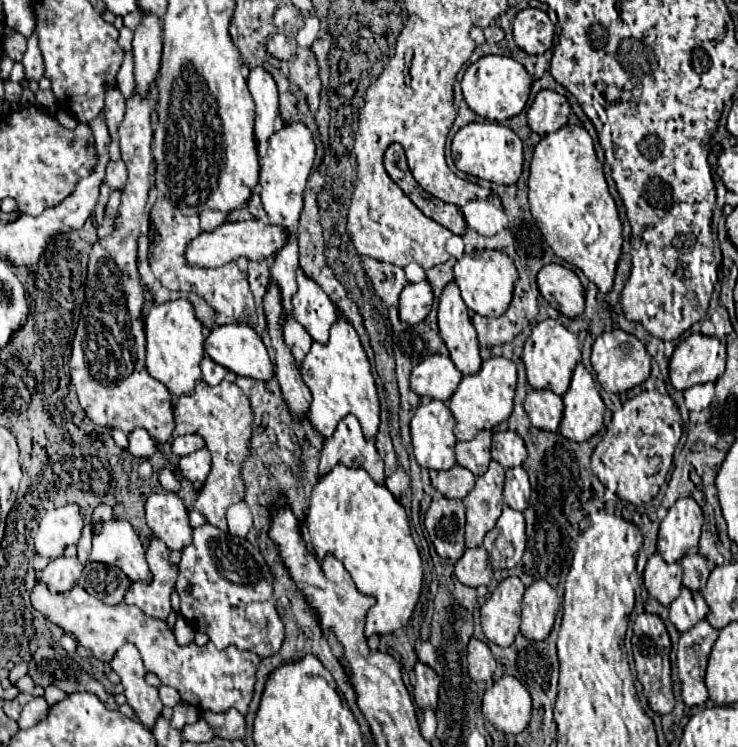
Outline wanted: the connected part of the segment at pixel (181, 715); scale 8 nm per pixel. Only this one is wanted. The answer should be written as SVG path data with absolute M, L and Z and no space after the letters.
M180 702L180 704L174 706L174 714L172 714L170 724L172 724L172 728L182 730L186 724L196 722L198 718L200 718L200 716L198 716L198 708L194 708L194 706L186 704L186 702Z

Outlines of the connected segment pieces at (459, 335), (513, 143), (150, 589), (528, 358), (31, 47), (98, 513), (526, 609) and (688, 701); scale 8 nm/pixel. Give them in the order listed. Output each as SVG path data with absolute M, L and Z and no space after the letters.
M450 282L442 292L438 306L438 326L440 326L440 336L456 368L464 376L476 374L482 366L476 330L472 326L470 316L466 314L464 300L454 282Z
M472 122L456 132L452 140L452 158L458 170L466 174L494 184L516 184L524 164L522 140L508 126L498 122Z
M152 538L146 546L146 560L152 572L152 582L134 582L132 590L128 590L124 598L126 604L136 604L140 610L154 618L168 618L168 614L172 612L170 594L176 586L178 566L170 564L168 554L168 546L158 538Z
M548 318L542 320L530 334L530 338L524 344L524 364L526 364L526 374L528 374L528 382L532 388L536 390L552 390L554 394L564 394L570 386L570 378L572 372L576 368L576 364L582 358L582 344L580 340L568 332L560 322Z
M32 34L28 38L28 50L24 54L24 74L28 80L36 80L40 82L40 78L44 76L44 60L42 60L42 54L40 54L40 48L38 48L38 38L36 34Z
M100 504L92 516L90 516L90 524L92 524L92 532L96 530L96 522L108 522L112 518L112 508L106 506L106 504Z
M536 580L528 586L522 604L522 636L536 642L544 640L554 626L558 606L558 594L546 580Z
M702 620L692 630L680 634L678 676L682 682L682 700L686 706L698 706L708 700L704 672L716 638L718 630L712 628L708 620Z

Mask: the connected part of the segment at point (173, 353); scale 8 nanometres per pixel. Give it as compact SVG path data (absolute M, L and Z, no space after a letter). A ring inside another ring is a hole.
M184 298L154 302L146 318L146 340L148 340L146 354L148 372L156 380L160 380L174 396L192 394L194 384L202 380L200 360L204 356L204 326L196 318L194 306Z

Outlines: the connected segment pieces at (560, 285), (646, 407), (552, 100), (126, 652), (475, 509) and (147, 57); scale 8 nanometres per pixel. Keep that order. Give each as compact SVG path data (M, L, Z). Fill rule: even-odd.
M546 264L536 282L544 300L566 318L578 318L584 312L584 286L570 268Z
M644 390L628 400L611 421L606 436L594 448L592 472L618 498L636 506L646 504L656 496L672 466L674 448L682 436L680 412L670 396Z
M540 90L528 108L528 124L536 134L544 136L562 128L568 122L568 114L570 104L566 96L554 90Z
M124 644L116 656L110 660L110 666L114 672L120 674L126 704L134 710L140 724L144 724L148 730L152 730L154 722L158 720L162 712L162 702L158 698L158 690L148 686L144 682L144 664L140 660L140 654L134 644Z
M490 462L486 474L478 476L476 486L464 498L466 506L466 546L476 548L488 530L494 528L502 512L502 486L504 468L498 462Z
M142 14L142 22L134 30L134 94L144 96L156 82L162 58L162 26L154 14Z

